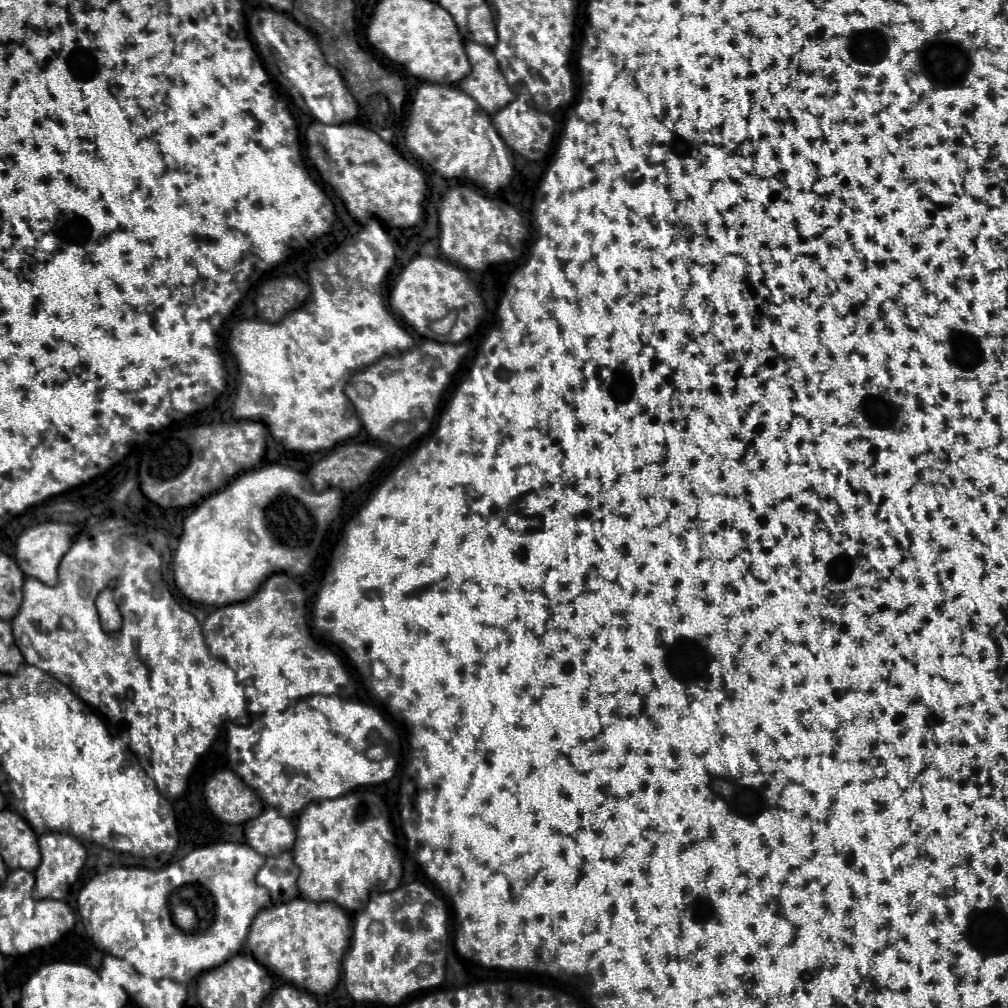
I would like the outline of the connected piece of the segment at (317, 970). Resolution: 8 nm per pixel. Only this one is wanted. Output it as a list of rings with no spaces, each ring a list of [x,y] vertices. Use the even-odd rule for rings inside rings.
[[[295,898],[279,906],[263,908],[251,922],[247,944],[255,960],[279,978],[311,994],[329,994],[341,972],[341,960],[351,938],[351,920],[333,902]]]

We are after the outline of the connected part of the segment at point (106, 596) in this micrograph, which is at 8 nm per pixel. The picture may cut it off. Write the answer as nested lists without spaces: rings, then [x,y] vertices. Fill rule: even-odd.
[[[103,590],[97,598],[97,610],[101,616],[101,624],[105,628],[105,632],[115,632],[121,628],[121,614],[113,602],[113,594],[111,590]]]

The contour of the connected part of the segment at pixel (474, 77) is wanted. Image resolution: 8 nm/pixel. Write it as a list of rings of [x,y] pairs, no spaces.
[[[465,42],[465,52],[471,62],[471,74],[467,74],[457,86],[469,94],[477,104],[491,116],[515,100],[505,76],[499,70],[499,64],[489,46],[477,42]]]

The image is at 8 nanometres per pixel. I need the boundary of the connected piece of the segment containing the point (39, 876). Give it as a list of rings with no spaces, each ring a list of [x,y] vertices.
[[[49,832],[39,836],[39,848],[41,848],[41,864],[35,870],[35,885],[33,898],[36,900],[51,898],[51,900],[63,900],[69,894],[71,884],[77,880],[79,870],[85,864],[85,846],[77,842],[69,834],[59,834],[59,832]]]

